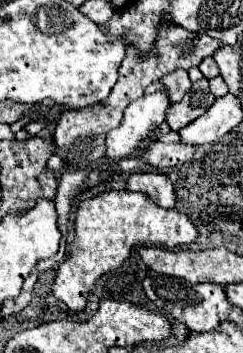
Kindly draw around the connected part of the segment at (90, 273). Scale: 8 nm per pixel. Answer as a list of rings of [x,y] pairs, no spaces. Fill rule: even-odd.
[[[135,172],[127,178],[127,190],[109,190],[93,198],[81,200],[77,206],[75,240],[71,246],[71,256],[57,268],[57,276],[51,286],[53,294],[61,302],[65,302],[69,310],[79,312],[85,308],[87,294],[91,292],[95,280],[105,272],[119,268],[129,258],[133,244],[155,244],[169,250],[181,244],[191,244],[197,238],[197,228],[185,214],[177,212],[173,206],[173,184],[165,174],[157,172]]]

